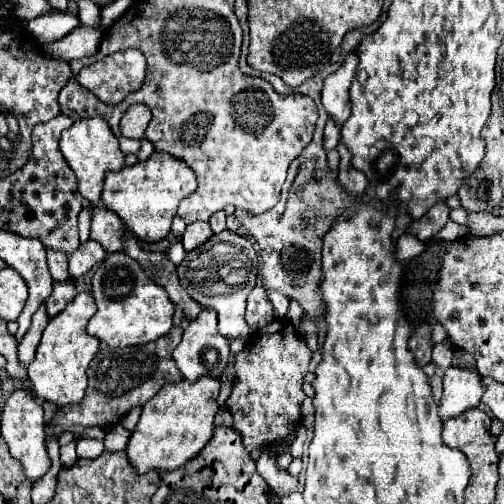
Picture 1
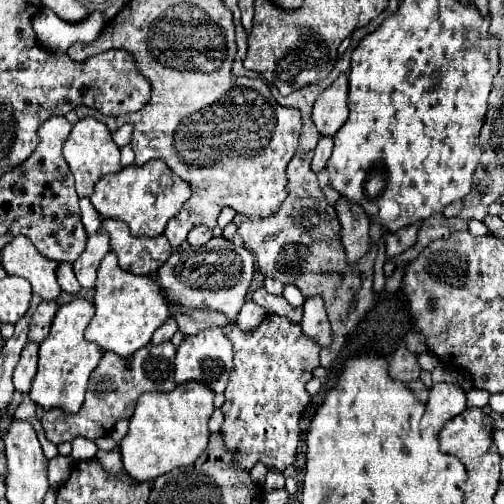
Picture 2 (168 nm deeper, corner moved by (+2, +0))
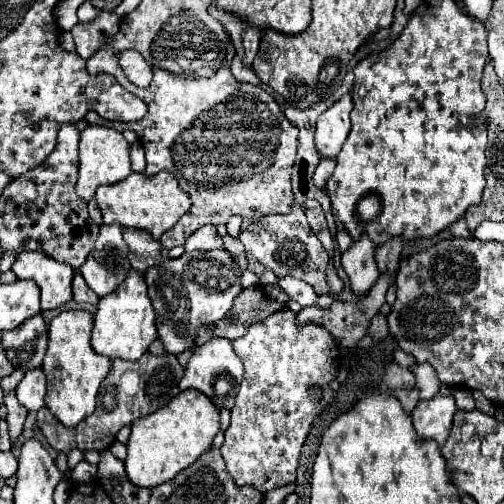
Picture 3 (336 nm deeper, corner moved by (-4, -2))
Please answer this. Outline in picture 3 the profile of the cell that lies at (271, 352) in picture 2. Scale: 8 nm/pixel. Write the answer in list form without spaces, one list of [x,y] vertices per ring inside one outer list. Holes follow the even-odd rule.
[[[282,309],[270,315],[266,321],[252,325],[244,337],[232,341],[232,347],[246,367],[246,377],[238,389],[236,407],[232,409],[232,421],[224,433],[226,439],[220,451],[238,487],[252,485],[260,493],[268,493],[296,481],[300,447],[304,445],[312,421],[336,397],[336,393],[330,389],[330,381],[338,371],[340,349],[334,337],[324,327],[316,323],[298,325],[296,313],[292,313],[290,309]]]

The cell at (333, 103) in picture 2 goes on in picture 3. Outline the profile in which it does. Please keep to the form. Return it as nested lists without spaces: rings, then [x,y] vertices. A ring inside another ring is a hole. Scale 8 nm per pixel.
[[[344,95],[326,113],[322,113],[322,117],[318,117],[316,149],[322,157],[336,159],[336,155],[340,153],[350,131],[350,111],[352,111],[352,97]]]

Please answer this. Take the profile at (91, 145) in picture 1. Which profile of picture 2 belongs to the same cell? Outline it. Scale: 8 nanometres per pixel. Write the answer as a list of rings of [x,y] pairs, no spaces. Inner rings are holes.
[[[86,117],[86,119],[80,119],[66,143],[64,143],[64,159],[76,179],[76,193],[78,197],[90,197],[94,193],[94,185],[96,181],[102,177],[102,175],[108,175],[108,173],[118,173],[122,171],[122,165],[120,165],[120,149],[118,145],[114,143],[110,131],[104,127],[104,123],[92,119],[92,117]]]

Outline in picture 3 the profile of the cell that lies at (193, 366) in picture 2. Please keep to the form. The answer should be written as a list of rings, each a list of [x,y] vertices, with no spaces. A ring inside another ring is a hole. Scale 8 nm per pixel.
[[[210,339],[208,341],[208,345],[202,345],[202,347],[198,347],[194,353],[192,353],[192,357],[190,357],[190,361],[188,361],[188,365],[186,365],[186,371],[184,371],[184,377],[182,377],[182,381],[180,381],[180,389],[198,389],[198,391],[202,391],[218,409],[232,409],[234,407],[234,397],[236,397],[236,387],[242,383],[242,379],[244,379],[244,365],[242,365],[242,361],[240,361],[240,357],[236,357],[236,353],[234,353],[234,349],[232,349],[232,343],[230,341],[226,341],[226,339]],[[220,375],[224,375],[232,385],[234,385],[234,389],[226,395],[226,397],[218,397],[216,393],[214,393],[214,381],[220,377]]]

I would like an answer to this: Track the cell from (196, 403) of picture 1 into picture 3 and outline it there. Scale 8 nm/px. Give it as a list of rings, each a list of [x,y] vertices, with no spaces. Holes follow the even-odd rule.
[[[182,391],[166,407],[132,423],[128,457],[124,461],[126,475],[136,487],[152,489],[174,479],[190,467],[204,451],[212,447],[212,439],[220,431],[220,417],[214,403],[200,391]]]

